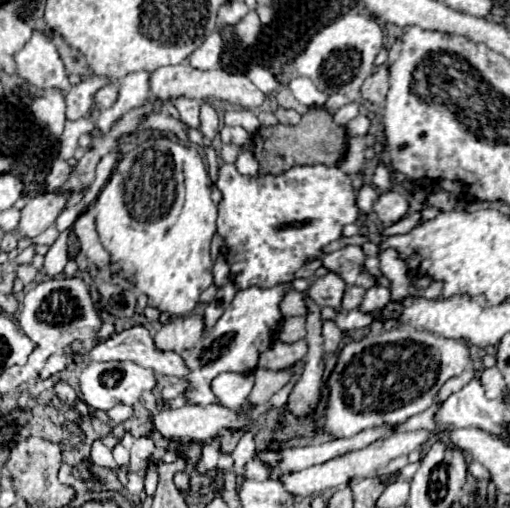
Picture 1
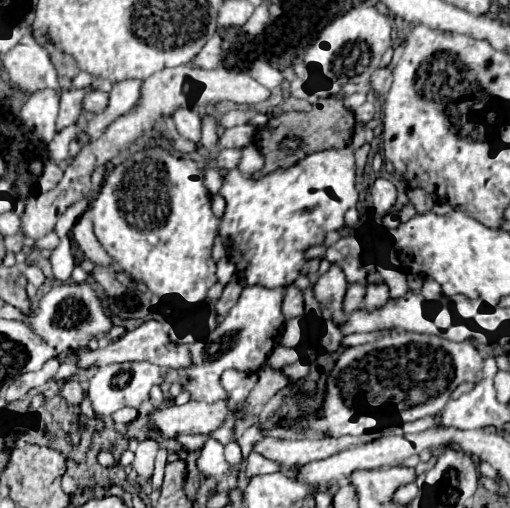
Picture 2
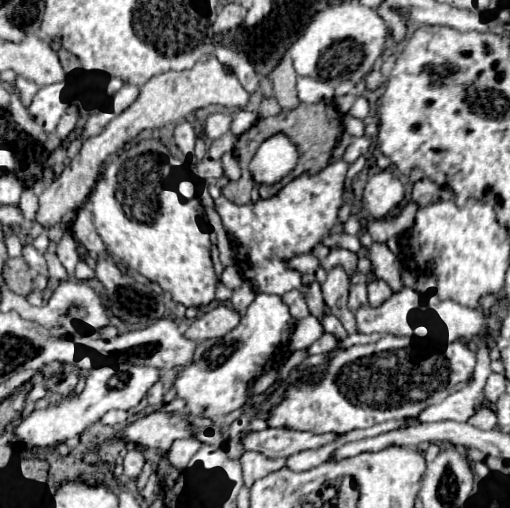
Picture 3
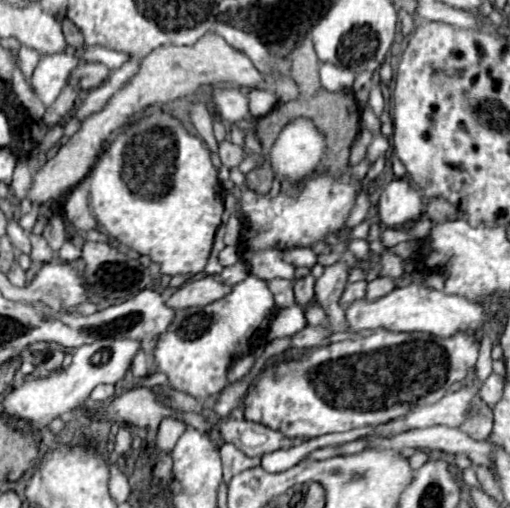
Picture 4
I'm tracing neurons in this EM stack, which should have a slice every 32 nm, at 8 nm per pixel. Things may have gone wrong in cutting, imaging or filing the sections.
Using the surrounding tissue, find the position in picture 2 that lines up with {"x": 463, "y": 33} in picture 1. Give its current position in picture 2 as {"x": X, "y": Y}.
{"x": 466, "y": 31}

